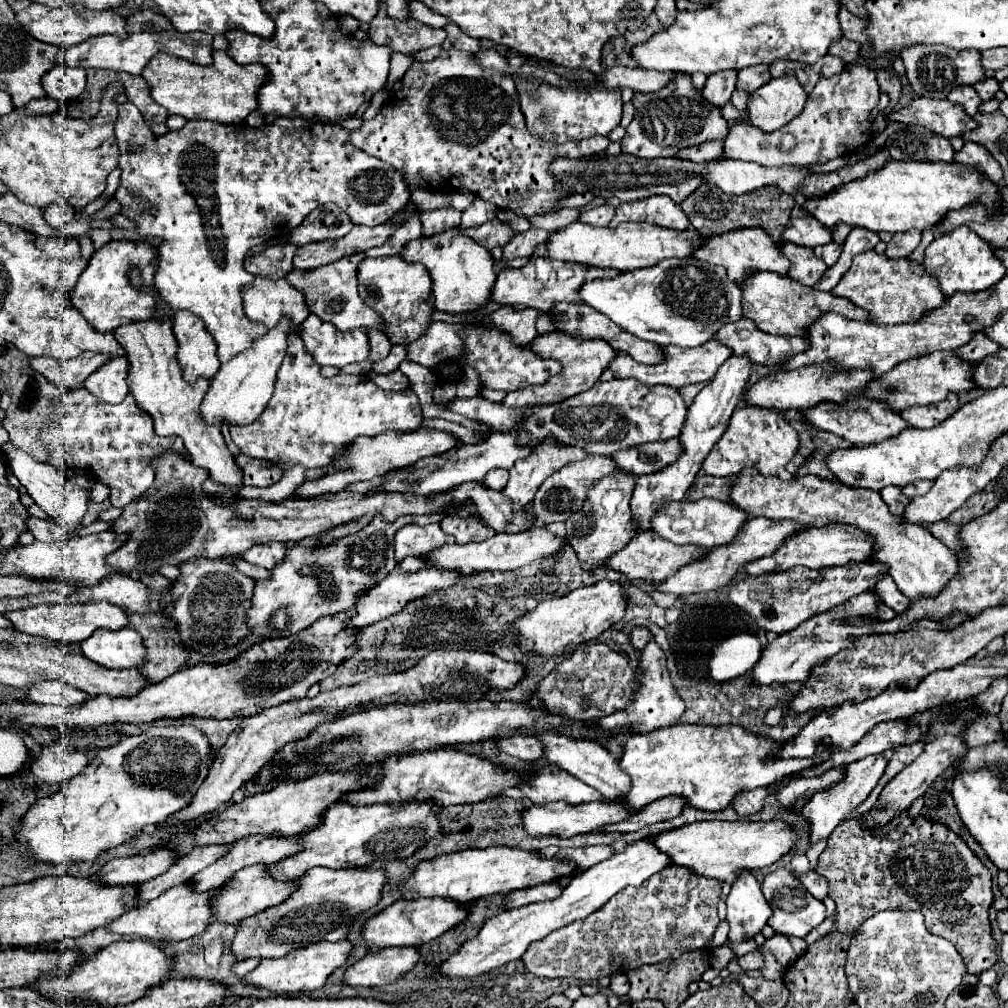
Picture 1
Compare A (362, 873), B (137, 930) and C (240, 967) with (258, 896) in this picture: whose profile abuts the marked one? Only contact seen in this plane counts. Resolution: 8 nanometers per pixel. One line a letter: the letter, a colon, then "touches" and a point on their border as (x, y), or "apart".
A: touches (268, 906)
B: touches (210, 905)
C: apart

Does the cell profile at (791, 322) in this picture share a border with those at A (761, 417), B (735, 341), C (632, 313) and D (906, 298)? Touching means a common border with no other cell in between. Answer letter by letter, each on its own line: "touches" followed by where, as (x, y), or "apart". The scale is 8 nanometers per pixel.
A: apart
B: touches (770, 332)
C: touches (741, 300)
D: touches (852, 303)

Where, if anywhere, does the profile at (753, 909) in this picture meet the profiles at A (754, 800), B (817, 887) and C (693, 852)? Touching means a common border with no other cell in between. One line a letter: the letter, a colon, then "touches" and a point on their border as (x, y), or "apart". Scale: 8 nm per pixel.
A: apart
B: apart
C: touches (739, 871)

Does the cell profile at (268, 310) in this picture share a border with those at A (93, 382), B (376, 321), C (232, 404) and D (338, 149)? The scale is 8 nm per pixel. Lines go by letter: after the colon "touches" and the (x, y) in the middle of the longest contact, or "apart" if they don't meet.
A: apart
B: touches (301, 292)
C: touches (279, 321)
D: touches (243, 309)

